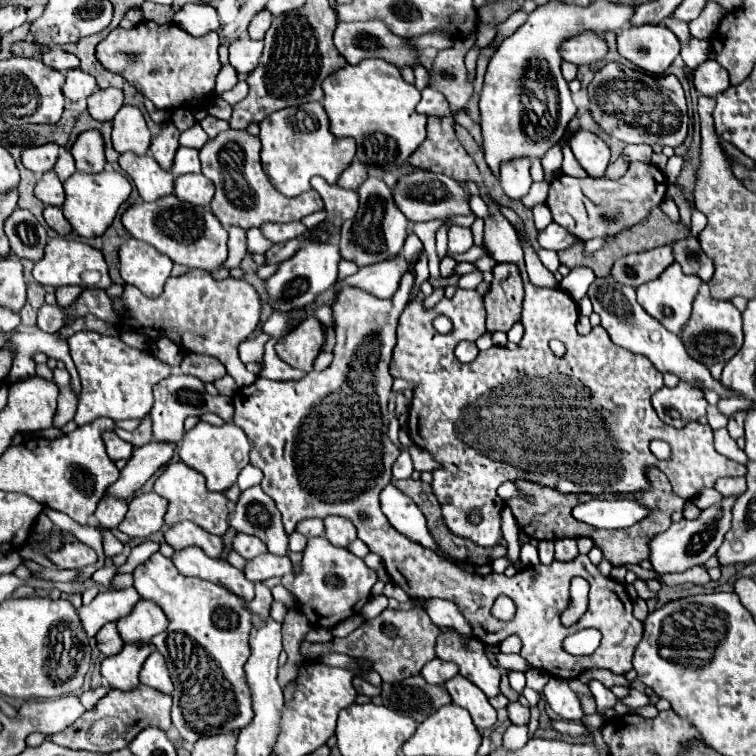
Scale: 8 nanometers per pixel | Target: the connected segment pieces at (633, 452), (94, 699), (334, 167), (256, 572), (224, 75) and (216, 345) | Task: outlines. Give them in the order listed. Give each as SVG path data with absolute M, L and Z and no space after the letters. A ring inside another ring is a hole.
M429 116L427 120L427 140L417 148L417 152L411 154L411 158L409 158L407 162L409 162L411 166L417 166L417 168L427 170L427 172L447 174L449 178L457 178L457 180L465 180L465 182L469 180L469 182L475 182L475 184L477 184L479 196L481 196L481 200L483 200L483 202L487 204L487 208L489 208L489 216L484 220L483 246L485 246L485 250L487 250L489 256L497 263L513 262L513 264L517 264L517 268L521 270L523 282L525 282L525 302L523 302L523 318L521 318L521 320L523 320L523 326L525 326L525 336L523 336L519 348L517 348L517 350L507 350L506 347L493 345L489 350L480 351L479 356L477 356L473 362L469 362L469 364L461 364L461 362L455 358L455 346L457 346L461 340L477 340L477 338L483 334L483 329L486 329L486 311L483 304L483 296L477 292L477 290L457 288L457 292L453 294L453 298L443 298L433 310L423 310L423 308L419 308L419 306L415 306L413 302L409 302L407 308L403 310L401 318L399 318L397 344L395 344L395 348L393 348L393 360L391 360L391 376L395 376L395 378L405 378L405 380L409 380L409 382L415 384L413 400L411 400L411 408L409 408L409 434L411 434L413 442L415 442L419 448L427 450L427 452L441 464L441 466L433 472L433 492L435 492L435 496L437 496L437 500L439 500L439 504L441 504L441 508L443 508L445 524L447 524L447 528L449 528L453 534L457 534L457 536L461 536L461 538L469 538L469 540L473 540L473 542L479 544L479 546L495 546L497 540L499 540L499 536L501 536L499 518L501 518L501 510L503 510L503 500L497 496L497 488L499 488L499 484L503 484L503 482L507 482L507 480L511 480L511 482L515 482L515 480L537 482L537 484L555 488L555 490L565 492L565 494L585 494L585 492L587 492L587 494L601 494L601 492L621 494L621 492L647 490L647 488L649 488L649 480L647 480L647 476L645 476L645 468L647 468L647 466L657 466L657 468L669 478L673 492L675 492L677 496L681 496L683 500L687 500L687 498L691 500L691 498L699 492L699 488L705 488L705 486L707 486L707 488L713 488L715 480L721 478L721 476L745 476L745 474L747 474L747 468L745 468L743 464L737 464L737 462L733 462L733 460L721 456L721 454L713 448L713 430L711 430L711 426L703 426L703 424L699 424L699 422L689 422L685 428L679 428L679 430L677 430L677 428L671 428L671 426L667 426L667 424L663 424L663 422L659 420L659 416L655 414L655 410L653 410L653 406L651 406L651 396L653 396L659 388L663 388L663 374L651 364L651 360L647 360L647 358L641 356L641 354L633 354L633 352L629 352L629 350L625 350L625 348L613 344L611 338L609 338L609 334L607 334L605 328L601 328L601 326L595 326L589 336L577 334L575 324L577 324L579 314L577 314L577 304L571 300L571 296L569 296L567 292L561 292L559 288L539 288L539 286L533 286L533 284L529 282L527 272L525 272L525 262L523 262L523 250L521 250L517 232L515 232L515 228L509 224L509 220L501 214L499 204L497 204L497 202L489 196L489 192L485 190L483 180L481 180L481 174L479 174L479 170L477 170L473 158L471 158L471 156L463 150L463 146L459 144L459 140L457 140L457 136L455 136L455 118L453 118L453 116ZM439 314L447 316L447 318L453 322L453 330L451 330L449 334L439 334L439 332L433 328L433 320L435 320ZM551 338L557 338L557 340L561 340L561 342L567 346L567 354L565 354L563 358L557 358L555 354L551 354L551 350L549 350L549 340L551 340ZM567 380L571 380L571 382L581 382L581 390L579 390L577 386L567 386ZM513 382L519 382L519 396L511 396L511 394L505 394L505 392L501 394L501 390L507 388L507 386L511 386ZM651 440L665 440L665 442L669 442L671 452L673 452L673 454L671 454L671 460L667 460L667 462L657 460L657 458L651 454L651 450L649 450L649 442L651 442ZM469 510L481 510L481 512L483 512L483 520L481 520L479 524L471 524L471 522L467 520Z
M107 686L91 688L91 690L87 690L87 692L83 692L83 694L81 694L81 702L85 704L85 708L87 708L87 710L91 710L91 708L99 702L99 698L103 698L109 690L111 690L111 688L107 688Z
M307 102L295 108L283 108L273 112L259 124L261 128L261 162L269 180L285 196L303 194L309 188L313 176L325 178L335 184L341 172L351 164L355 156L355 140L337 138L329 132L329 118L321 102Z
M261 554L245 562L243 574L251 582L267 580L271 576L287 576L293 572L293 564L287 556L271 556L271 554Z
M225 66L219 76L217 76L217 84L215 84L215 94L221 96L223 92L231 90L237 84L237 72L233 70L233 66Z
M187 272L185 276L169 278L163 294L157 298L147 298L137 288L125 286L121 300L125 302L127 312L117 316L105 290L85 288L85 292L71 306L67 306L65 312L69 314L69 322L85 314L95 314L101 320L117 324L121 330L137 330L149 338L157 338L159 332L163 332L185 352L215 356L227 368L227 374L233 376L238 388L249 386L257 380L258 376L248 371L237 356L239 342L251 336L251 332L257 328L261 312L261 300L255 288L245 280L213 280L209 272Z

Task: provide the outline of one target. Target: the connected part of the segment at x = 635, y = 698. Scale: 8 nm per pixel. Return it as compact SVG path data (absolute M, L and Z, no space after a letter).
M631 688L629 696L627 696L627 698L623 698L623 704L625 704L625 706L629 706L631 710L635 710L635 708L639 708L639 706L647 706L647 704L651 704L651 702L649 702L647 694L641 694L639 690Z

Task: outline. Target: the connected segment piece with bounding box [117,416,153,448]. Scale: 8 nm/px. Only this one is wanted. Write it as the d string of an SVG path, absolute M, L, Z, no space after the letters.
M145 416L145 418L141 420L141 424L139 424L133 432L119 430L119 428L117 428L117 436L121 436L125 442L133 444L135 448L139 448L139 446L143 446L143 444L151 442L151 440L153 440L153 434L151 434L151 418L149 418L149 416Z

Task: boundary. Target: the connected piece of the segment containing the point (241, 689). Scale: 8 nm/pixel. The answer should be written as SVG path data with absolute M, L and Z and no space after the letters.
M161 552L137 566L133 576L139 596L157 602L169 620L169 626L153 636L151 642L163 654L171 672L171 720L181 738L193 744L199 736L233 732L247 726L253 720L253 708L243 666L249 658L251 612L243 606L243 600L227 592L227 588L183 576Z

